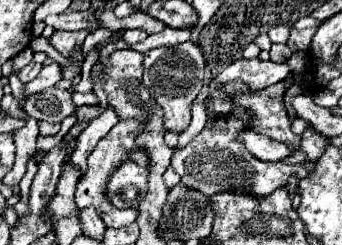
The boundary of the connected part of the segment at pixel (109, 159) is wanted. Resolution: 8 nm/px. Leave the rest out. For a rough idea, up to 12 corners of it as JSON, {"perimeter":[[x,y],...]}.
{"perimeter":[[121,120],[99,140],[79,178],[77,208],[95,206],[109,228],[135,222],[139,212],[113,208],[105,184],[137,150],[143,124]]}

